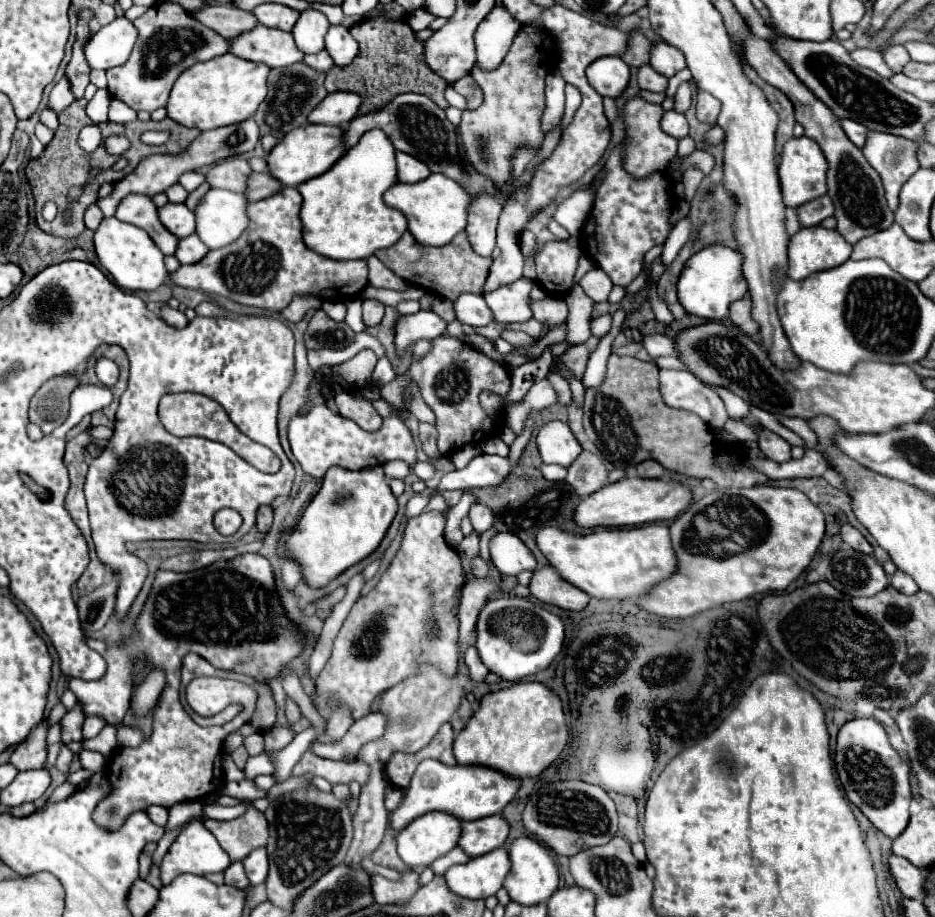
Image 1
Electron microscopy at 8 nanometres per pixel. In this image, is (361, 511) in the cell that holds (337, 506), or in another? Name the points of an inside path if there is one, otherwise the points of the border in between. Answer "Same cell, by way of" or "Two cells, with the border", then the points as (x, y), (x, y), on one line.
Same cell, by way of (348, 508)

